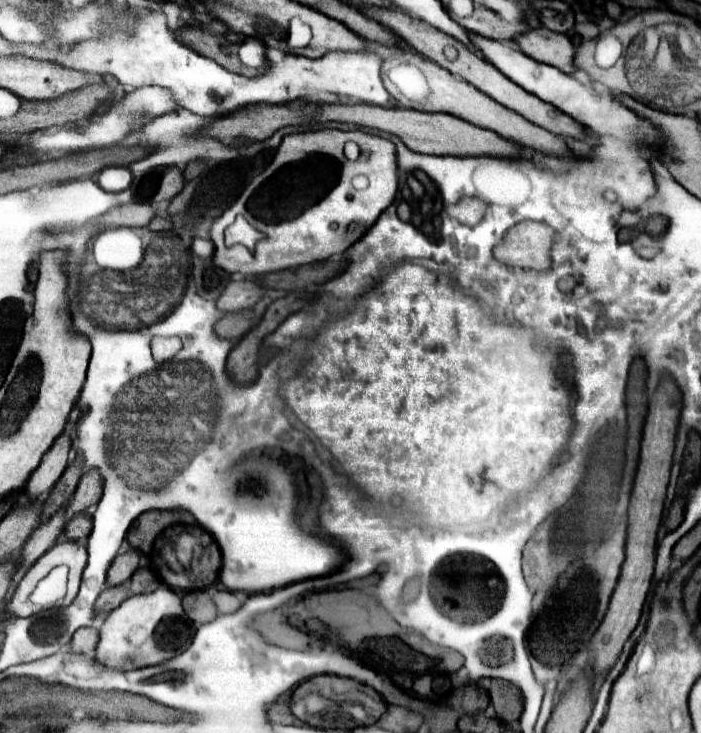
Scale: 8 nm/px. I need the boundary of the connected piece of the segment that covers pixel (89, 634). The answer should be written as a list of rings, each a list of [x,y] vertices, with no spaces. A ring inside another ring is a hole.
[[[80,628],[76,630],[72,638],[72,650],[74,652],[92,652],[96,648],[96,642],[100,638],[100,632],[96,628]]]

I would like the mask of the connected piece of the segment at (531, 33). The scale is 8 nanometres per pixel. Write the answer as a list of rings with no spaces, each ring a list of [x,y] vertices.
[[[542,26],[536,30],[526,30],[524,34],[518,34],[514,38],[514,44],[520,48],[520,52],[528,54],[538,62],[552,64],[564,74],[574,72],[574,66],[572,66],[574,46],[566,34],[558,34]]]

